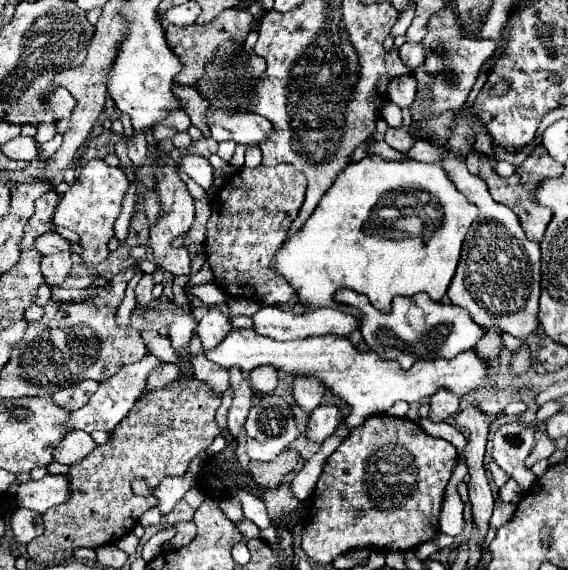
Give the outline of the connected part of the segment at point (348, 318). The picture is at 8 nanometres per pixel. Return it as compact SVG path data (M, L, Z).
M263 305L253 317L253 329L259 335L271 337L275 341L293 341L293 339L307 339L307 337L315 337L315 335L337 335L337 337L347 337L351 331L357 329L357 319L349 313L343 313L339 309L331 309L331 307L321 307L309 313L301 313L295 315L291 309L283 311L279 307L267 307Z

